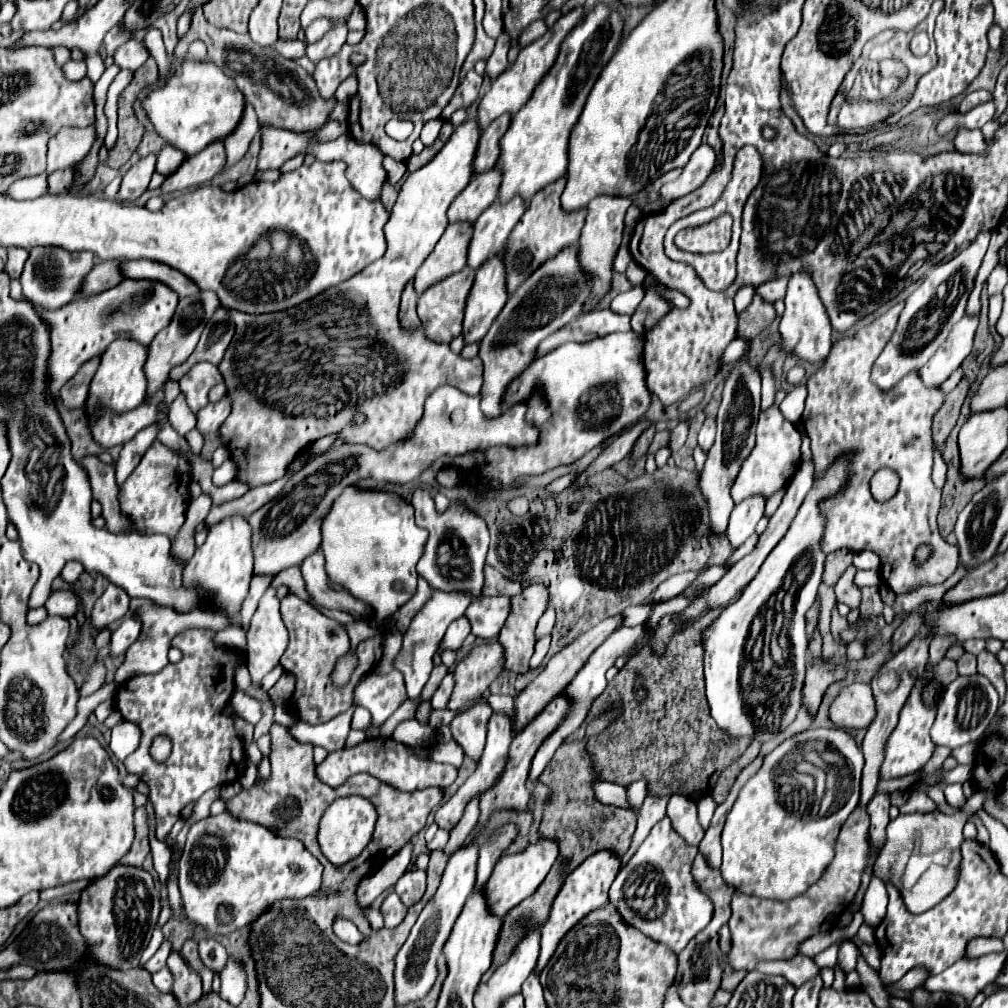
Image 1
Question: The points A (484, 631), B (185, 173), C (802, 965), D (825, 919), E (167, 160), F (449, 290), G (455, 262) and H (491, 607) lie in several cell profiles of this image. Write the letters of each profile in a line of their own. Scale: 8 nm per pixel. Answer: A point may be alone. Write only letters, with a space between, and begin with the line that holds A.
A H
B
C
D
E
F
G

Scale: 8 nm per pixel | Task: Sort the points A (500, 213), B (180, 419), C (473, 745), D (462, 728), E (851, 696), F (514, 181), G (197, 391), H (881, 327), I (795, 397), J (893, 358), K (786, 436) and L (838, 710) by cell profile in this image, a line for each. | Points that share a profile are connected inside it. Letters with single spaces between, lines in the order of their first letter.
A
B
C D
E L
F
G
H
I
J
K

